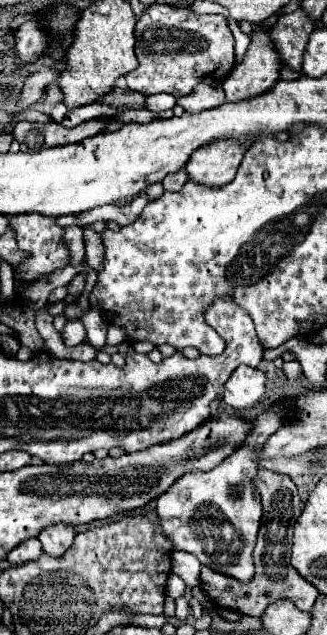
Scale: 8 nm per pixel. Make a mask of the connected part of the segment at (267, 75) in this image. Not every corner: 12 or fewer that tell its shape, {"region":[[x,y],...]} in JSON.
{"region":[[257,27],[243,61],[223,83],[227,101],[267,93],[283,61]]}

